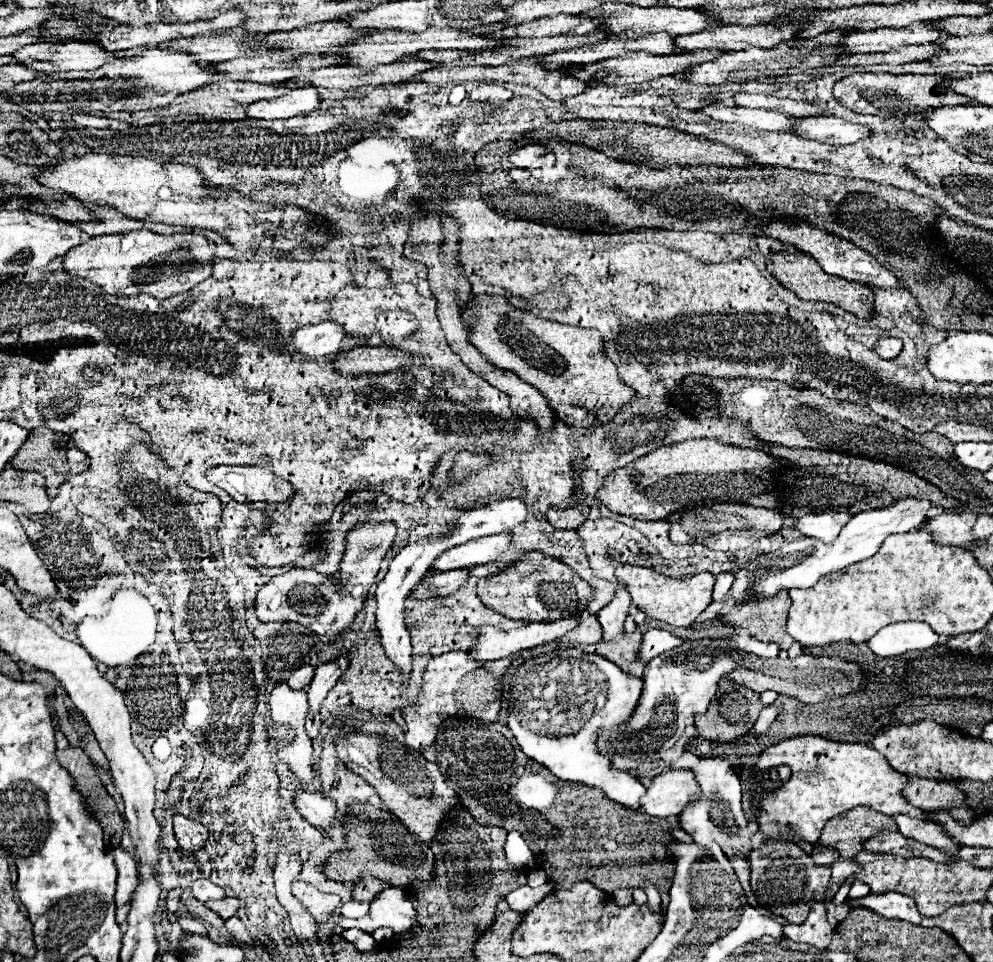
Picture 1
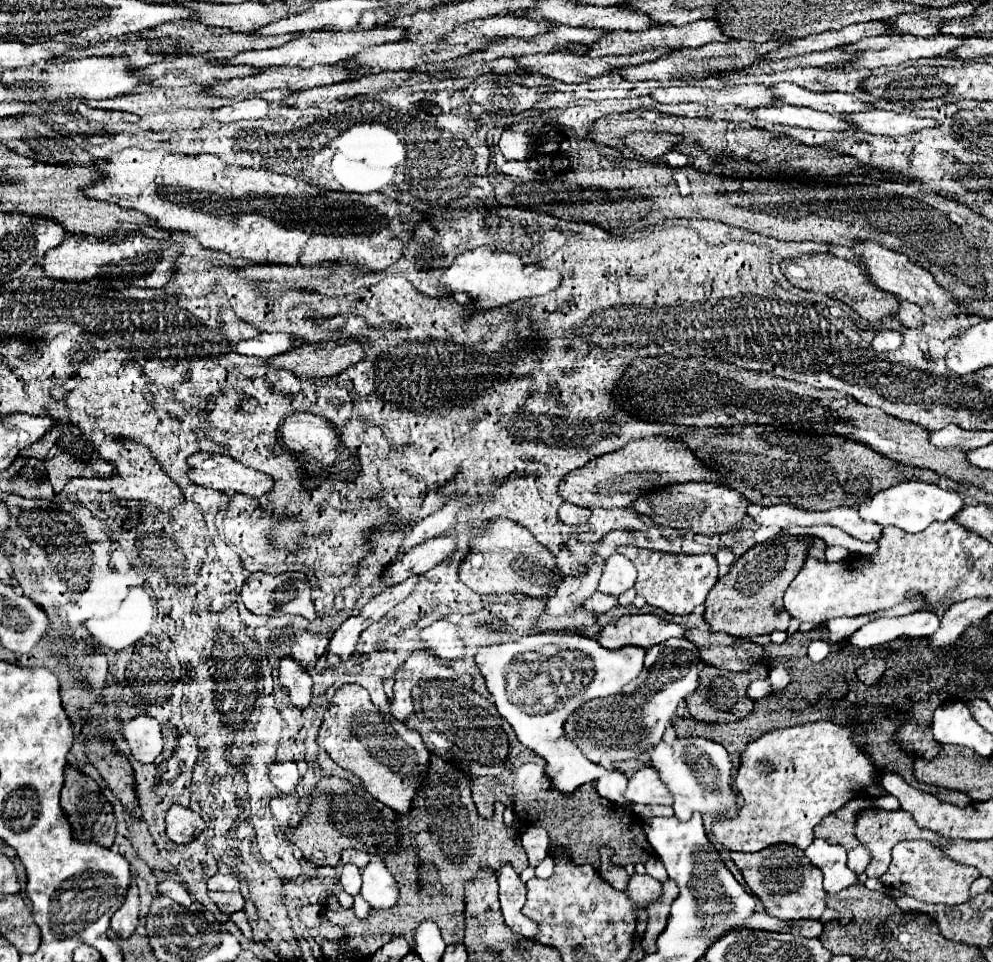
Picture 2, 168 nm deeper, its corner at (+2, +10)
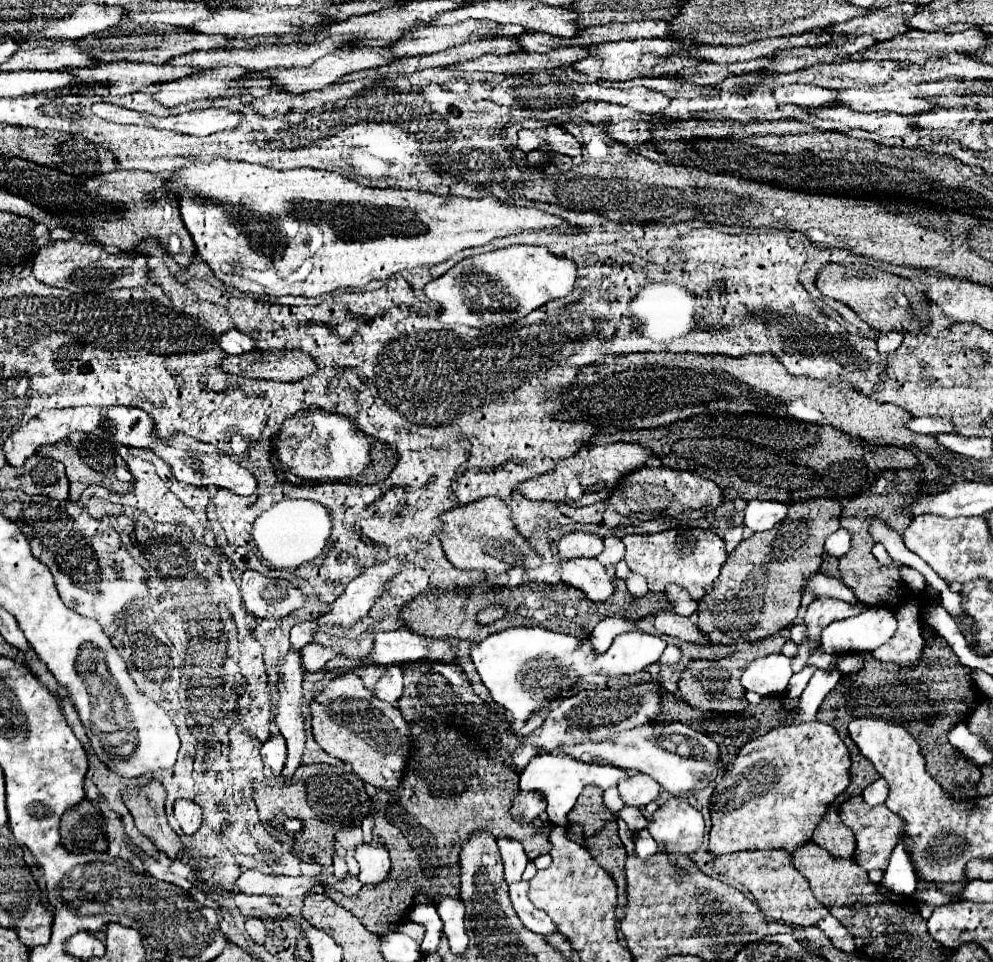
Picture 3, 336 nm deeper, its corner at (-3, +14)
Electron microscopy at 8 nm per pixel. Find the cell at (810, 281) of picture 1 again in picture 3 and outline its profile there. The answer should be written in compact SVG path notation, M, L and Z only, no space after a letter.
M827 263L815 281L815 287L845 305L849 305L869 327L879 331L911 331L917 333L921 327L929 323L927 307L929 301L923 295L923 287L913 279L899 279L897 275L885 273L877 267L863 263Z

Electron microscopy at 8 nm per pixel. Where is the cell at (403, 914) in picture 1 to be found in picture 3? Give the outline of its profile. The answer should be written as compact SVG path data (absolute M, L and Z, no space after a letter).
M361 845L355 851L355 859L361 867L359 881L363 885L381 885L389 877L391 861L389 861L389 855L383 847Z

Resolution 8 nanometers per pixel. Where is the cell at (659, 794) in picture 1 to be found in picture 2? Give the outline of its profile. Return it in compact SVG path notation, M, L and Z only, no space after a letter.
M642 767L636 771L630 781L624 797L630 803L658 803L658 805L672 805L672 797L666 785L660 781L658 773L652 767Z

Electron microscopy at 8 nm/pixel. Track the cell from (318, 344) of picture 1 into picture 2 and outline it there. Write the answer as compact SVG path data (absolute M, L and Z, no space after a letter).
M258 333L256 339L246 339L238 343L238 353L240 355L248 355L248 357L274 357L274 355L282 355L290 349L296 347L294 337L286 335L286 333Z

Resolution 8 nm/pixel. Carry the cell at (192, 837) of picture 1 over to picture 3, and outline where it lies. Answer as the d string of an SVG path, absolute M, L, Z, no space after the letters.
M189 799L175 801L173 815L175 815L175 819L177 819L177 823L185 835L193 835L201 827L201 821L203 821L201 807Z

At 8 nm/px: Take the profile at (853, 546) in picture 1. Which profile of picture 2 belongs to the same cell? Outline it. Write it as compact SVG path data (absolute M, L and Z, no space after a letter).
M906 481L906 483L898 483L886 491L880 491L878 495L874 495L868 505L860 507L860 517L874 521L882 527L894 525L908 533L916 533L916 531L922 531L924 527L928 527L932 521L954 519L956 513L960 509L964 509L964 505L966 505L966 497L960 495L958 491L946 491L946 489L940 489L938 485L922 483L922 481Z

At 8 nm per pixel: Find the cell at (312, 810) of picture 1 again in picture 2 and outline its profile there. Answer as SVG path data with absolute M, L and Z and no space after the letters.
M274 761L268 765L268 777L282 793L292 793L300 781L300 771L294 761Z

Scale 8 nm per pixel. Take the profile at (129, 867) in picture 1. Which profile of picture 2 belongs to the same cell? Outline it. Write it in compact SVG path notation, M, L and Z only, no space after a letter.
M132 879L132 885L130 885L128 895L126 895L126 901L114 913L114 917L110 921L110 929L114 929L120 939L128 939L134 933L138 919L140 919L140 899L138 899L138 887L136 887L136 883Z

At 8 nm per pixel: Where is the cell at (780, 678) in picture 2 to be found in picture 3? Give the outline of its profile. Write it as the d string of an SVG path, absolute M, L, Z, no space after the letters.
M813 601L805 613L805 625L807 625L807 639L803 643L799 643L797 655L791 657L791 667L795 673L799 673L805 665L809 655L821 647L821 633L823 629L837 621L837 619L847 619L851 615L859 615L863 613L867 605L859 603L859 605L847 605L843 601Z

